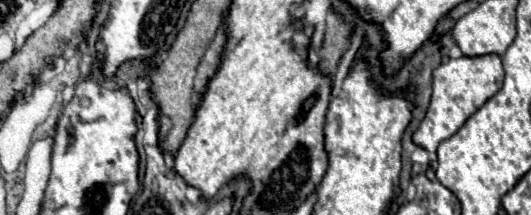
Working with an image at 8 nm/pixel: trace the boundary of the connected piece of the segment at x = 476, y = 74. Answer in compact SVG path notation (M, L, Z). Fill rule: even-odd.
M484 54L484 56L460 56L450 58L448 62L440 64L432 72L432 98L426 110L424 120L420 122L418 130L414 132L414 144L426 148L428 152L436 152L438 144L452 134L488 100L492 98L504 82L504 70L498 54Z

